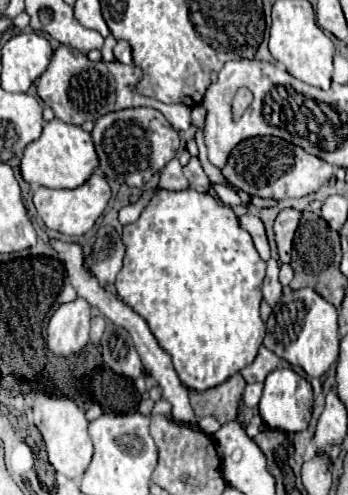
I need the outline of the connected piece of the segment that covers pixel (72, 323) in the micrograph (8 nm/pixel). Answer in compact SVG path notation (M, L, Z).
M74 299L60 305L48 323L48 349L54 355L74 355L90 341L90 305L86 299Z

